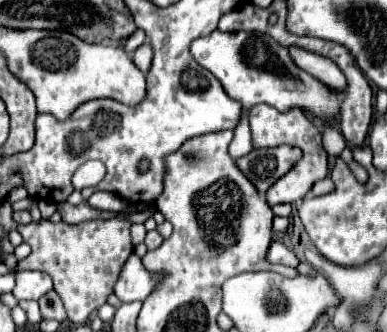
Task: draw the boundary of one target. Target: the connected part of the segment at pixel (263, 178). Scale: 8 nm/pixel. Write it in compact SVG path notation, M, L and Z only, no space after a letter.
M278 146L278 148L256 148L250 154L236 160L238 168L248 176L248 180L264 194L276 180L280 180L290 168L302 158L300 148Z

